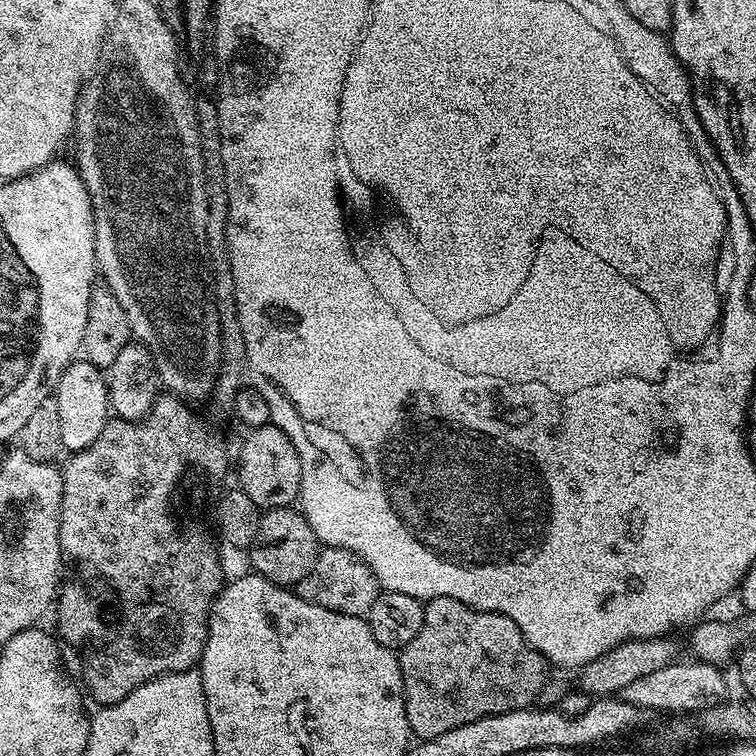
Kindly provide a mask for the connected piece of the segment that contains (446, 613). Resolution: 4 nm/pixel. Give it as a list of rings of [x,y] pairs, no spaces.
[[[434,598],[424,604],[422,630],[418,630],[418,634],[414,634],[414,638],[410,638],[410,642],[406,642],[406,646],[399,649],[398,659],[402,682],[404,683],[404,701],[406,702],[408,731],[413,737],[420,740],[433,740],[434,738],[438,738],[438,734],[446,734],[446,730],[458,730],[458,726],[466,726],[466,722],[474,722],[478,718],[486,718],[490,714],[502,714],[515,708],[529,707],[535,701],[532,699],[535,696],[537,699],[543,693],[544,685],[550,679],[550,673],[548,673],[550,665],[544,659],[544,655],[528,645],[526,638],[522,634],[522,630],[518,630],[518,626],[514,626],[514,622],[510,622],[510,618],[506,618],[506,614],[479,612],[462,602],[458,602],[454,598]]]

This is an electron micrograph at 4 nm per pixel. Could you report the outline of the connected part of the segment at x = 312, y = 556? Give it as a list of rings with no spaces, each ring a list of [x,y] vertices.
[[[284,506],[267,509],[255,528],[251,546],[246,550],[251,568],[257,575],[284,587],[293,587],[306,578],[314,568],[320,543],[306,522],[303,513],[295,507]]]

